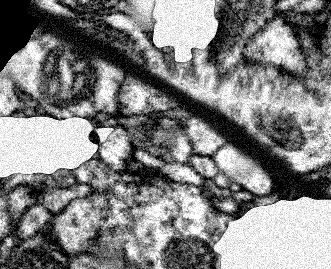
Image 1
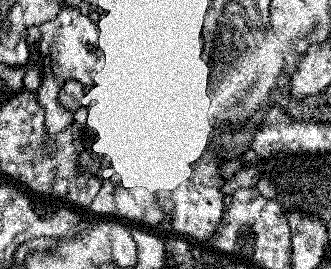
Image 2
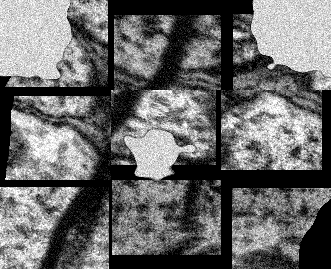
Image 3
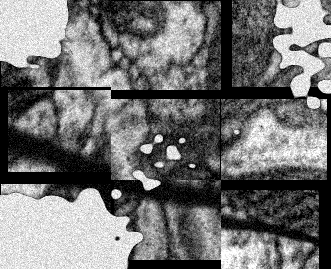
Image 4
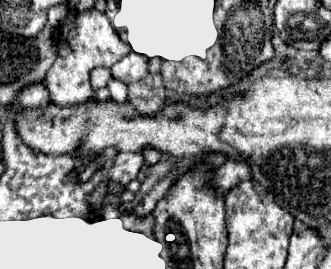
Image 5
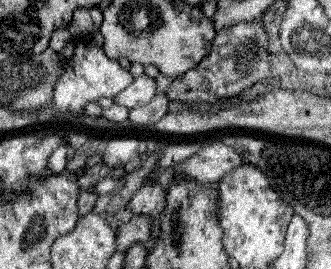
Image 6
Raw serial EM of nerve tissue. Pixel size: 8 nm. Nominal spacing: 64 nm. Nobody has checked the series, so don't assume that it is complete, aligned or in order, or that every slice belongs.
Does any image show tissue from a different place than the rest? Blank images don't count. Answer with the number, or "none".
3

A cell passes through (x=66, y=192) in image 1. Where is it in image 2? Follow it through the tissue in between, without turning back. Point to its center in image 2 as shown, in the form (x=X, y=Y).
(x=34, y=80)

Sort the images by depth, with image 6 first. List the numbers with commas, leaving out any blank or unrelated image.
6, 5, 4, 2, 1

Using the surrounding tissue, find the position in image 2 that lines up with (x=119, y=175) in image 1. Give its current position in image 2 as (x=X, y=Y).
(x=78, y=119)

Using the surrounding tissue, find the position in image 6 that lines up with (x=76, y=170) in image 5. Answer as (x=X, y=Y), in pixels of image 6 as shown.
(x=71, y=145)

